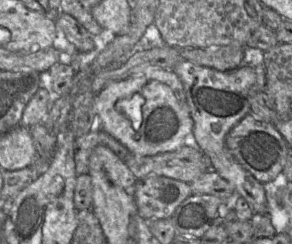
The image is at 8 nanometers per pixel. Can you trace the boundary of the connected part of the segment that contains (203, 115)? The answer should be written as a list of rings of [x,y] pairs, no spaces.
[[[181,60],[172,70],[183,84],[186,102],[194,122],[191,133],[192,143],[204,154],[209,168],[226,180],[234,191],[247,201],[254,213],[267,213],[267,199],[263,184],[235,160],[225,143],[231,128],[249,114],[251,93],[264,91],[266,83],[264,66],[240,66],[231,71],[222,72]]]

